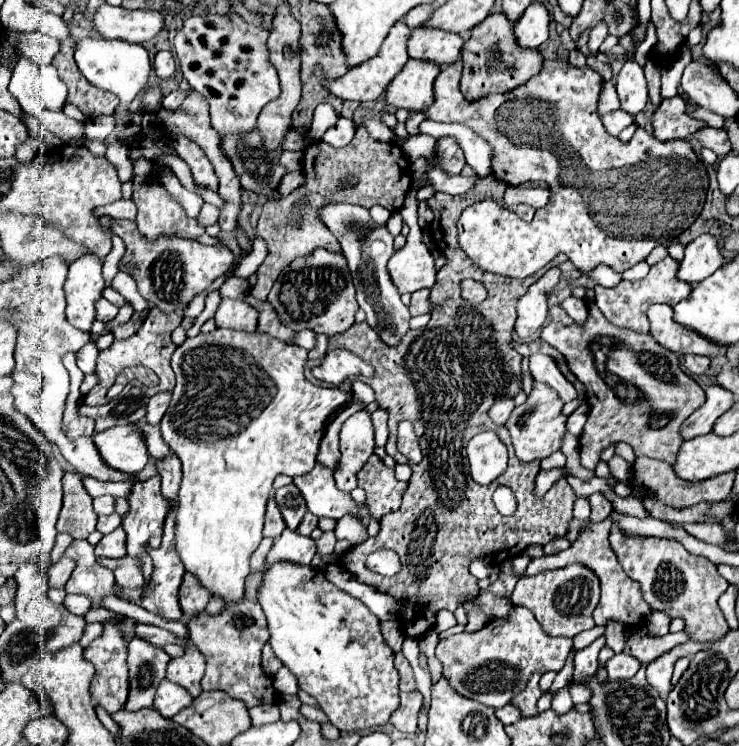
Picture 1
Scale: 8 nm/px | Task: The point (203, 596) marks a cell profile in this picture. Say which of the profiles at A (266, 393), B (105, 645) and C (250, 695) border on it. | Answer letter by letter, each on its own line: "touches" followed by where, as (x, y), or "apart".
A: touches (200, 582)
B: apart
C: touches (196, 614)

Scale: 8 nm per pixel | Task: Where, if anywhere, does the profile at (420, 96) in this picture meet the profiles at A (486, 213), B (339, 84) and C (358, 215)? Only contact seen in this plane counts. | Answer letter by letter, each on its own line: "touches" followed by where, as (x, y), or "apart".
A: touches (433, 90)
B: touches (396, 74)
C: apart

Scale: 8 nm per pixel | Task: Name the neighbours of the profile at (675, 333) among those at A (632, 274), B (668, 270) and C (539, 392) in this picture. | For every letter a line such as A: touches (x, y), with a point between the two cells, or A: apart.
A: apart
B: touches (649, 307)
C: apart

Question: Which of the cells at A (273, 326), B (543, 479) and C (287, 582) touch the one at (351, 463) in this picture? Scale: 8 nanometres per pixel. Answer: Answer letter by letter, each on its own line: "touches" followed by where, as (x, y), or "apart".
A: apart
B: apart
C: apart

